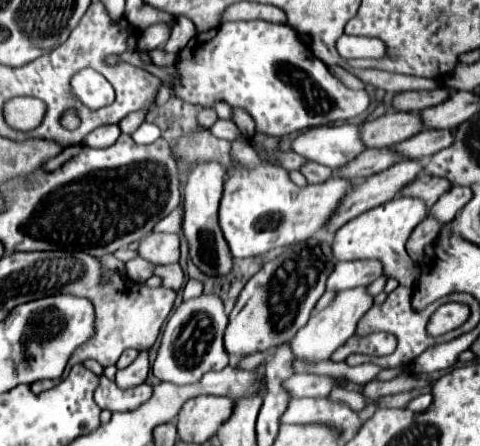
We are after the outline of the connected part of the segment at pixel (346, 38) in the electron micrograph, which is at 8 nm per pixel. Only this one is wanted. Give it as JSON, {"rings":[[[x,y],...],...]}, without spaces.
{"rings":[[[341,35],[337,39],[337,51],[345,59],[357,59],[357,57],[383,57],[385,55],[385,45],[379,39],[371,37],[351,37],[351,35]]]}

